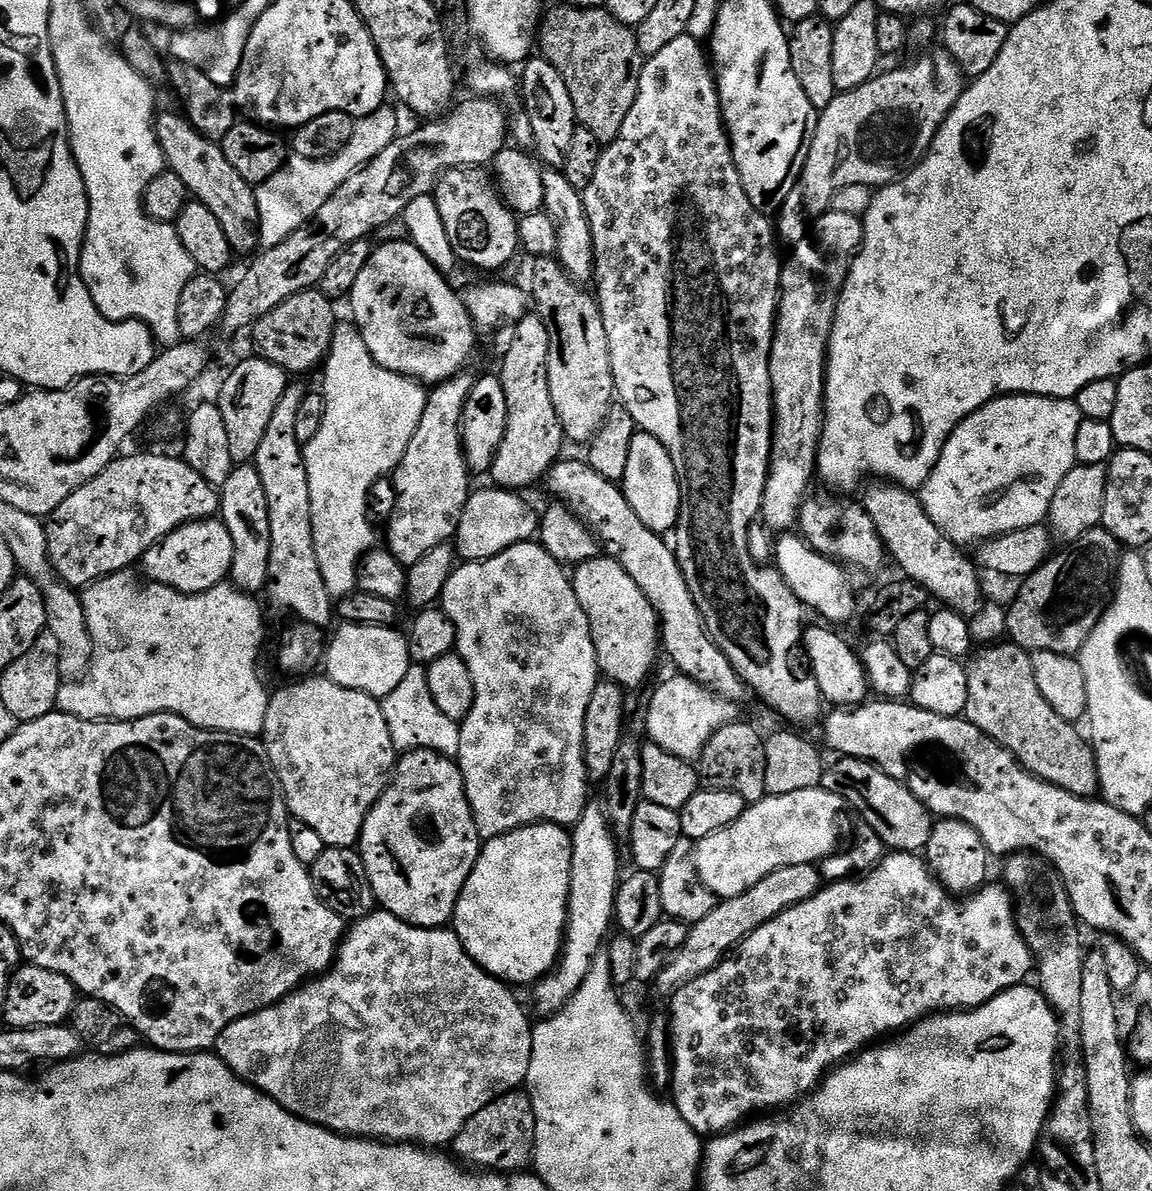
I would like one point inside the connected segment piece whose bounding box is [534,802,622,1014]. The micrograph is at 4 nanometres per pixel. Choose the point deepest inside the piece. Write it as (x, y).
(595, 867)

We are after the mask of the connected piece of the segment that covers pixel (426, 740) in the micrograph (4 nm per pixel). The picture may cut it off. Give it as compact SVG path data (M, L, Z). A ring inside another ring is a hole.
M408 667L406 678L402 678L402 682L398 682L398 686L394 686L394 690L390 690L390 694L383 697L382 707L386 722L390 726L390 738L394 742L394 746L401 753L413 752L419 748L433 748L433 750L441 752L444 756L458 757L458 746L462 742L461 725L457 721L446 718L446 714L442 714L442 710L438 710L438 705L435 704L434 697L430 695L427 667Z

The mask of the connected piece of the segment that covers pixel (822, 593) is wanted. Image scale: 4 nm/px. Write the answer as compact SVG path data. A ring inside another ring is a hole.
M784 534L775 541L774 567L804 604L828 620L848 620L856 612L856 596L848 585L848 576L831 556L815 552L808 541L796 534Z

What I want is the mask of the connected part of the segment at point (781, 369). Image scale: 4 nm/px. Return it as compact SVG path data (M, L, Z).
M829 210L823 216L817 218L816 223L809 227L808 236L802 238L802 242L798 242L791 249L792 257L789 260L787 257L782 264L782 271L780 273L780 308L776 312L776 333L774 334L774 342L770 350L770 382L772 383L772 414L774 417L772 425L772 461L768 464L766 490L764 491L762 506L760 507L760 515L764 516L773 533L776 534L784 534L797 527L800 518L800 509L805 507L806 504L804 495L807 494L808 487L812 484L812 476L814 480L814 477L817 475L816 455L820 449L820 431L824 429L824 370L828 363L828 339L830 338L830 330L832 329L834 314L836 313L836 299L840 296L845 278L848 277L848 266L851 264L853 256L860 251L860 245L863 242L864 221L861 217Z

